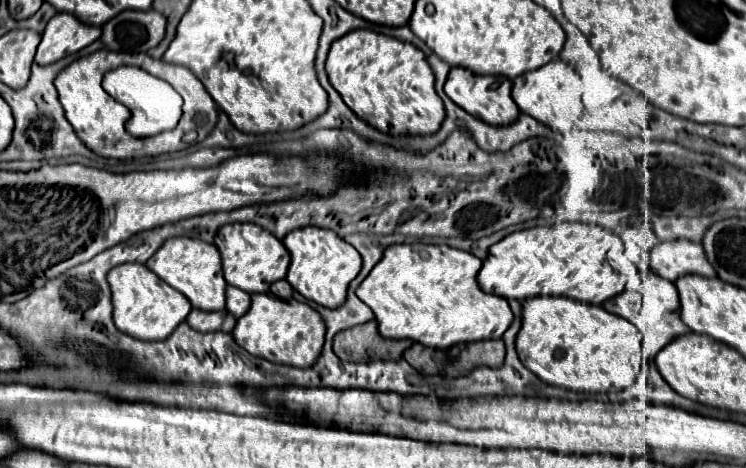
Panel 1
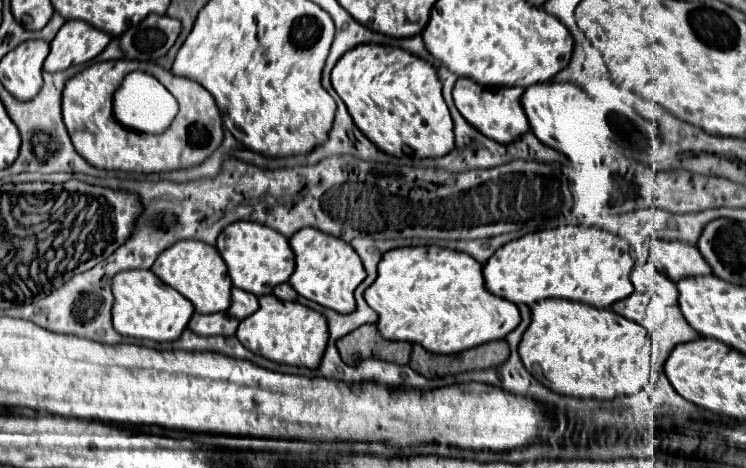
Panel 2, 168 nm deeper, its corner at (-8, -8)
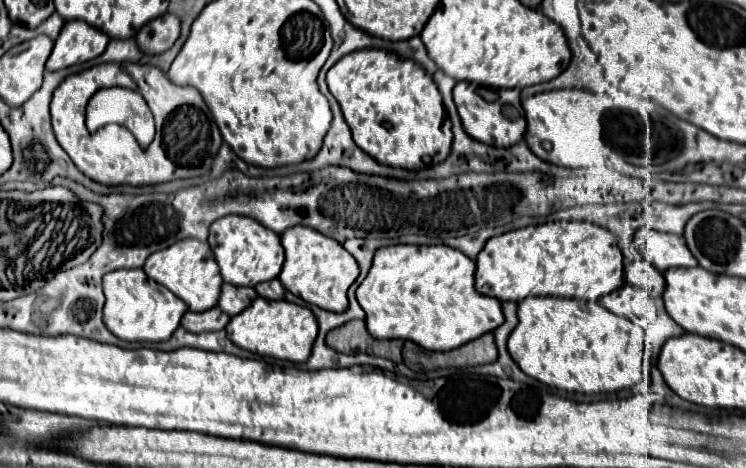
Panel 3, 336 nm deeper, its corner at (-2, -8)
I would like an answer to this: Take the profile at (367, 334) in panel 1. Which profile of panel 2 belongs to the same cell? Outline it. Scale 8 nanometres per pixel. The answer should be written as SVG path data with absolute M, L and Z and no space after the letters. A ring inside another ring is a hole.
M364 324L354 332L338 340L338 350L348 366L356 366L366 358L380 358L386 362L408 364L412 344L410 342L388 342L380 336L374 324Z

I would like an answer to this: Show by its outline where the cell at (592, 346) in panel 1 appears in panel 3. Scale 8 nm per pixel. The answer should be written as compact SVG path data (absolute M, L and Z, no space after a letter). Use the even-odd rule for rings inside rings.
M555 296L524 298L518 304L518 326L508 338L508 354L520 370L542 384L566 392L616 392L642 380L642 328L614 316L600 302Z

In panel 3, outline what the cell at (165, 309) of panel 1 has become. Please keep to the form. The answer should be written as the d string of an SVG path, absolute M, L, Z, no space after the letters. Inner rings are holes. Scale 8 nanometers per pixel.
M114 270L104 276L104 324L128 342L164 342L180 326L188 306L162 284L150 280L144 270Z

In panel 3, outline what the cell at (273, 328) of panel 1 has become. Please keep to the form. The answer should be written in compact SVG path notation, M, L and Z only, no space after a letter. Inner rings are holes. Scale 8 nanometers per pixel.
M258 296L254 304L250 304L250 308L240 312L238 316L232 316L232 320L226 326L226 332L230 340L242 350L302 364L308 360L312 352L312 344L318 334L318 322L310 308L304 308L286 300L272 302Z

